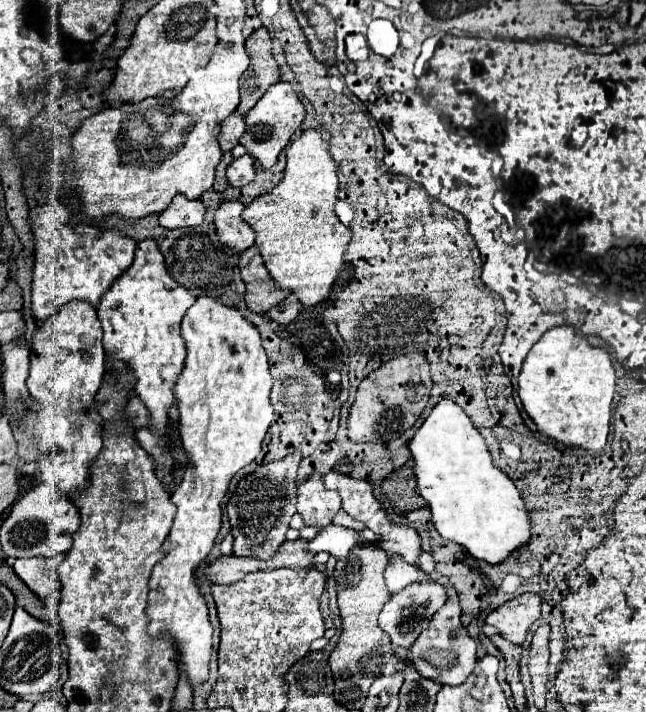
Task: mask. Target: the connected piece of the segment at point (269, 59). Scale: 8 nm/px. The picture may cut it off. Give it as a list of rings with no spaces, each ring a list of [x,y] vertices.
[[[258,28],[248,40],[246,50],[250,54],[250,66],[242,74],[240,82],[240,106],[238,114],[250,112],[250,108],[264,96],[264,92],[280,80],[280,66],[272,56],[272,40],[266,28]]]

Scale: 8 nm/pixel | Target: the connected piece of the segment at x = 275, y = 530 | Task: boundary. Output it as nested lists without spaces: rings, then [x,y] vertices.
[[[296,450],[294,454],[288,454],[280,460],[258,466],[252,474],[238,480],[236,490],[232,492],[226,504],[236,556],[252,556],[260,560],[270,560],[274,558],[278,548],[286,542],[290,518],[296,512],[296,496],[298,496],[296,472],[298,472],[300,460],[302,460],[302,454],[300,450]]]

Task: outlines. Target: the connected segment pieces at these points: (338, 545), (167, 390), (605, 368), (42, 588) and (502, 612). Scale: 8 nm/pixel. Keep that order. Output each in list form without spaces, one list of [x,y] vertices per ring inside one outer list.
[[[330,524],[314,540],[310,540],[308,546],[310,546],[310,550],[314,550],[314,554],[330,552],[334,558],[346,558],[346,554],[354,546],[362,546],[356,540],[356,536],[358,536],[358,532],[354,532],[350,528],[342,528],[342,526]]]
[[[146,238],[146,240],[138,242],[132,266],[122,276],[118,276],[114,280],[114,284],[106,290],[106,294],[102,294],[102,302],[98,304],[98,318],[104,328],[104,350],[108,354],[108,360],[116,360],[116,358],[124,360],[128,364],[128,368],[136,374],[138,382],[134,386],[134,392],[150,410],[152,424],[148,428],[154,434],[160,434],[162,440],[164,440],[166,426],[168,426],[168,408],[176,406],[172,388],[174,388],[178,374],[182,372],[184,356],[186,356],[186,348],[184,348],[184,342],[180,336],[180,322],[182,322],[184,312],[194,304],[194,300],[196,300],[196,296],[192,296],[186,288],[182,288],[168,274],[164,256],[158,250],[156,242],[152,238]]]
[[[556,326],[550,328],[528,352],[524,366],[518,376],[518,394],[522,398],[524,410],[536,422],[538,432],[554,438],[564,446],[586,448],[586,450],[602,450],[608,440],[610,422],[612,422],[612,398],[616,386],[616,370],[610,354],[604,348],[592,346],[584,334],[574,330],[572,326]]]
[[[62,554],[56,558],[18,558],[12,562],[12,568],[40,600],[46,600],[52,594],[54,584],[56,592],[62,590],[58,578],[58,564],[62,560]]]
[[[528,592],[490,612],[486,616],[486,624],[496,626],[504,640],[522,646],[528,628],[540,618],[540,606],[540,596]]]

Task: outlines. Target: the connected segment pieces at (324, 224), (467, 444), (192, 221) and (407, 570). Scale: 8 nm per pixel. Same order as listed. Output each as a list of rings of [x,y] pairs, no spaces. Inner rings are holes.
[[[306,130],[286,152],[282,182],[272,192],[258,196],[242,212],[244,222],[256,232],[256,246],[274,282],[298,294],[304,306],[322,302],[344,266],[342,256],[352,232],[334,214],[336,202],[338,164],[332,160],[322,134],[318,130]]]
[[[440,400],[424,424],[410,440],[416,462],[418,490],[428,500],[432,522],[444,540],[464,546],[476,560],[502,564],[512,552],[530,540],[532,520],[526,510],[524,494],[512,478],[494,466],[484,438],[452,400]]]
[[[174,196],[172,204],[160,214],[160,224],[164,228],[186,228],[198,226],[204,220],[204,204],[200,200],[188,200],[186,196]]]
[[[394,556],[388,560],[388,568],[386,568],[386,584],[388,590],[392,594],[400,592],[404,586],[412,584],[412,582],[428,582],[428,580],[436,580],[430,574],[424,574],[422,570],[410,566],[404,562],[404,558]]]

